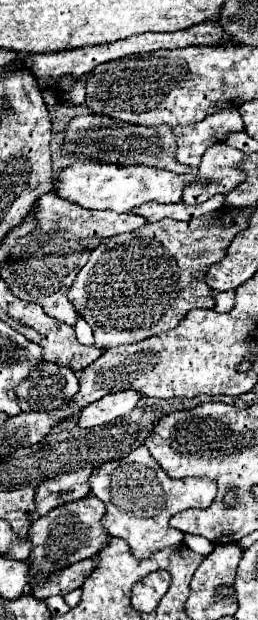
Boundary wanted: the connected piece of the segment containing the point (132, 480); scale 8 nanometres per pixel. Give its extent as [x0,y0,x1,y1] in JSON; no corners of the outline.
[90,446,216,558]

